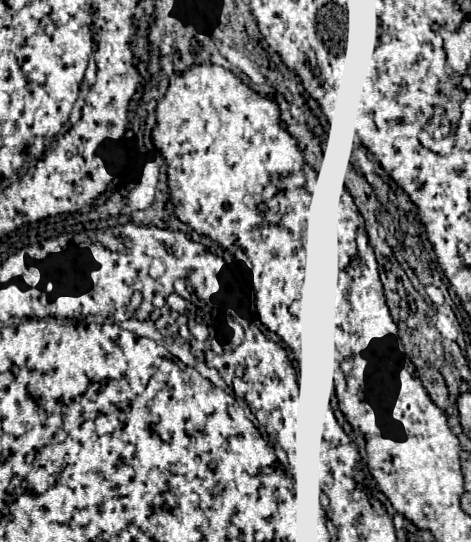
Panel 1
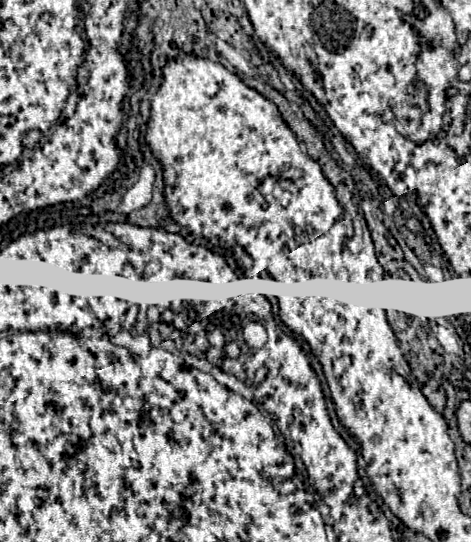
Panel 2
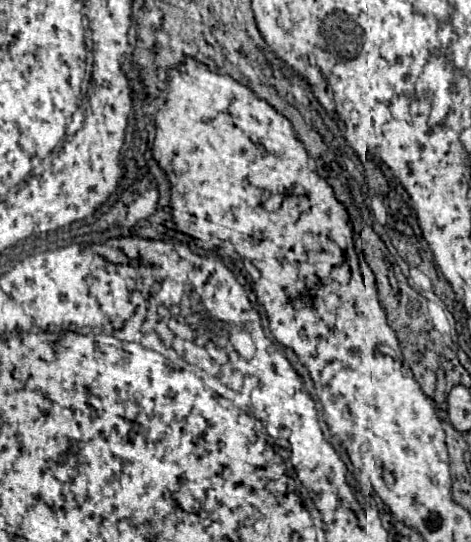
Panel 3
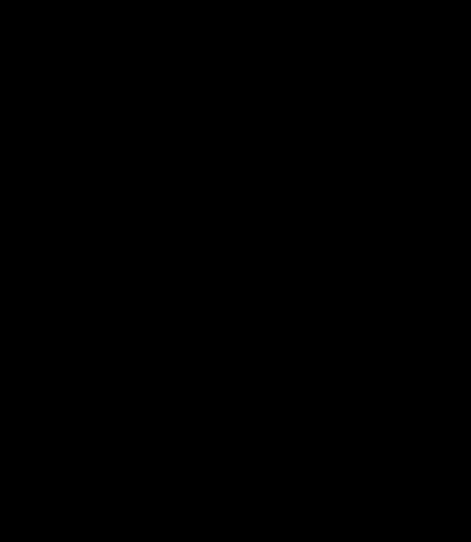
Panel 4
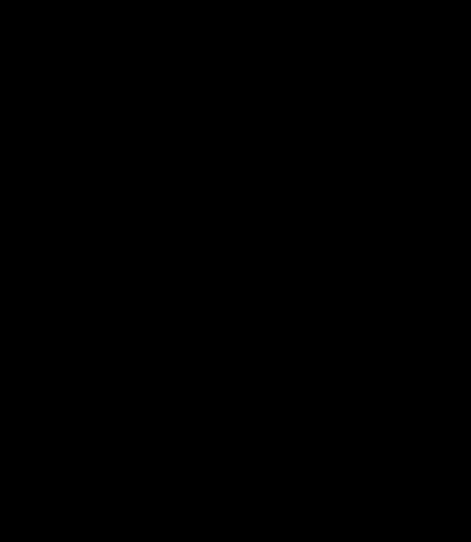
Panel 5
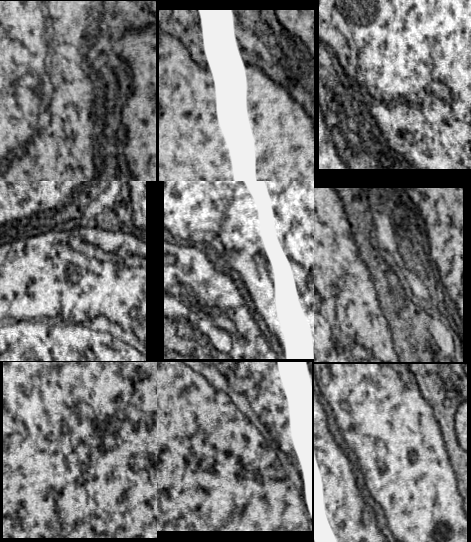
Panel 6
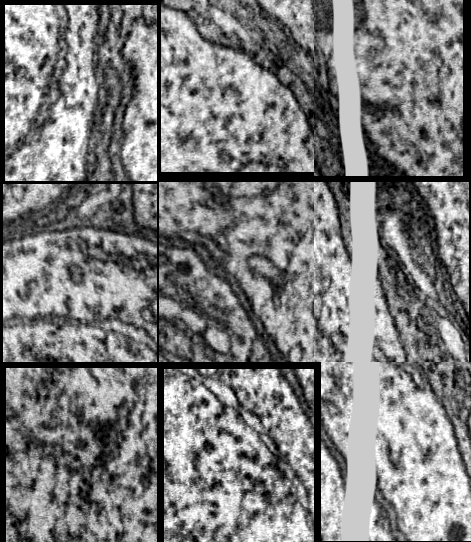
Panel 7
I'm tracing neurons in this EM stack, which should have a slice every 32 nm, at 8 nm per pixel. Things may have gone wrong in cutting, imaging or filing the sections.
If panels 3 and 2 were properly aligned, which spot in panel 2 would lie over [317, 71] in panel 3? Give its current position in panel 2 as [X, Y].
[307, 59]

